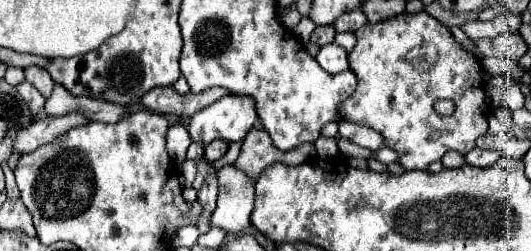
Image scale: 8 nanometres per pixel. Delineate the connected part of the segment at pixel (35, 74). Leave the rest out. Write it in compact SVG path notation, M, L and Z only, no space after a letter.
M30 66L30 68L26 68L24 72L26 72L26 80L28 80L30 84L34 84L44 98L48 98L50 92L52 92L52 86L54 86L50 74L48 74L44 68L38 68L38 66Z

